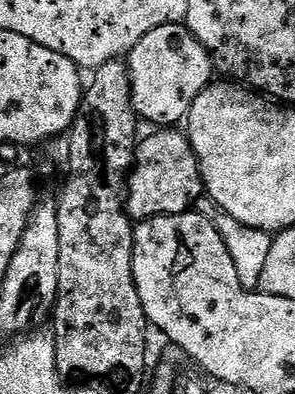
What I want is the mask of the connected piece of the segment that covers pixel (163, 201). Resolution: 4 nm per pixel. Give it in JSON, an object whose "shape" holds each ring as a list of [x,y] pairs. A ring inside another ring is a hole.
{"shape":[[[159,128],[142,139],[138,143],[135,152],[135,166],[131,169],[129,189],[127,192],[127,213],[135,220],[146,220],[165,216],[166,214],[185,214],[196,205],[199,198],[204,197],[203,177],[199,161],[191,141],[187,139],[186,133],[179,128]]]}

